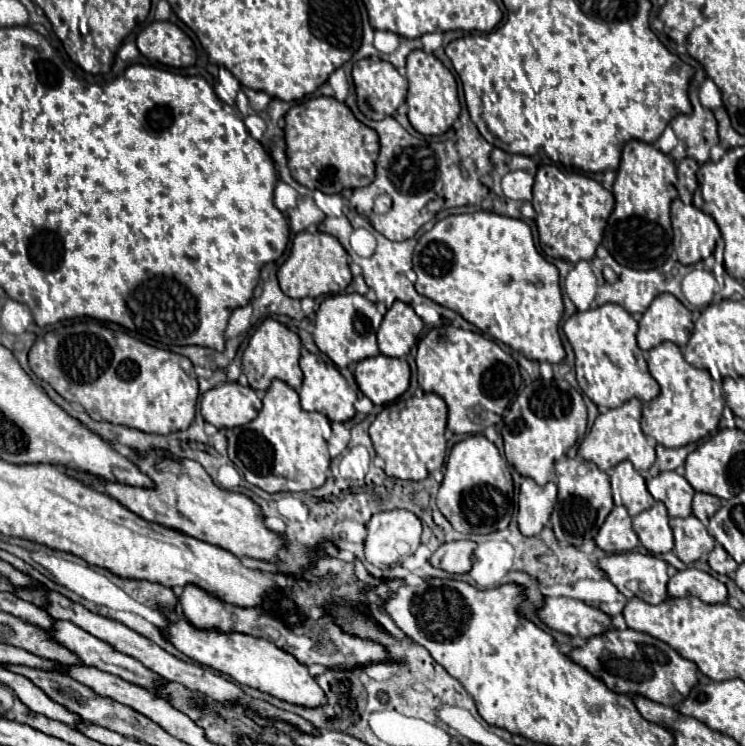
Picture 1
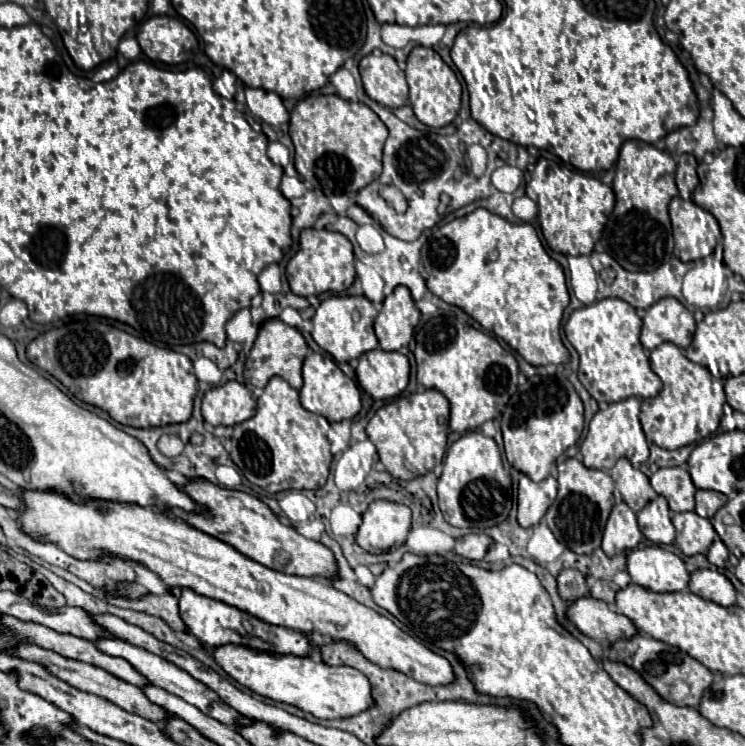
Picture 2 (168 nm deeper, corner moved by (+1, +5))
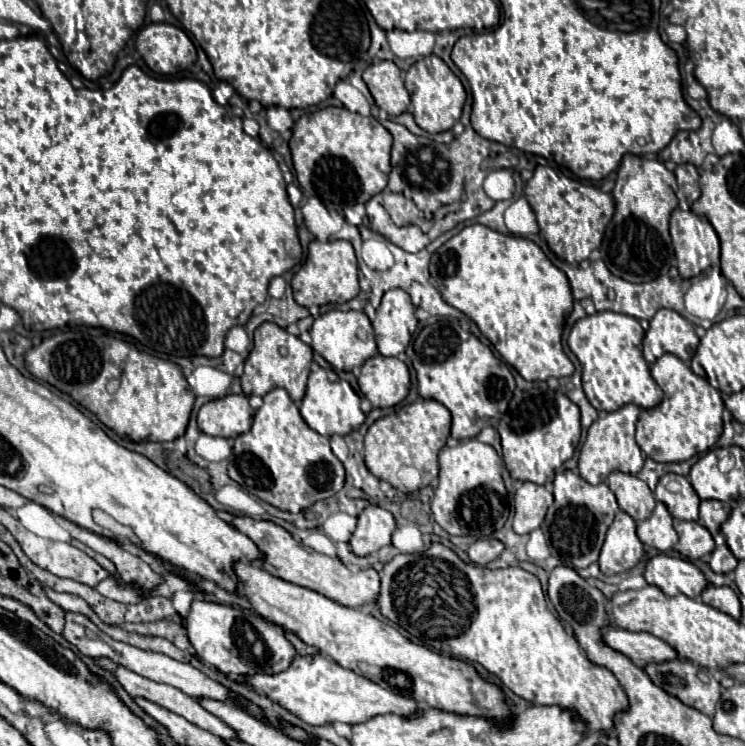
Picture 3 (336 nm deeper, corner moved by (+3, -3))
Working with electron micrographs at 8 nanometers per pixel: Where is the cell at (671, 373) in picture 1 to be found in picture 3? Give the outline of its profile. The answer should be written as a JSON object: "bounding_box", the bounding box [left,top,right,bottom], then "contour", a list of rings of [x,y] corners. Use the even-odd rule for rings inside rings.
{"bounding_box":[636,354,725,464],"contour":[[[664,354],[652,364],[652,378],[664,390],[664,400],[650,410],[640,410],[636,424],[636,442],[640,450],[654,462],[662,464],[684,462],[692,456],[708,452],[723,431],[725,404],[721,392],[710,386],[704,378],[696,376],[674,354]]]}

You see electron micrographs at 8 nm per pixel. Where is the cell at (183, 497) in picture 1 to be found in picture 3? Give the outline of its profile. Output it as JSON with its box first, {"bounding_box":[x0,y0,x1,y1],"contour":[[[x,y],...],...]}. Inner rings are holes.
{"bounding_box":[232,516,380,608],"contour":[[[234,516],[232,522],[242,534],[252,538],[252,542],[264,552],[264,570],[270,572],[276,578],[282,578],[286,582],[310,588],[342,606],[350,608],[366,608],[370,604],[376,604],[378,592],[380,592],[380,576],[374,568],[352,572],[348,570],[338,558],[330,558],[324,554],[318,554],[316,550],[308,548],[304,542],[294,540],[290,532],[286,532],[282,526],[266,520],[252,520],[248,516]]]}

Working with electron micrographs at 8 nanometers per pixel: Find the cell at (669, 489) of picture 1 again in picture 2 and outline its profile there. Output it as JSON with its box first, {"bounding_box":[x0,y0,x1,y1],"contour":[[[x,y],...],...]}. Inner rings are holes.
{"bounding_box":[650,468,696,512],"contour":[[[660,468],[650,476],[652,488],[668,500],[672,512],[694,510],[696,486],[686,468]]]}

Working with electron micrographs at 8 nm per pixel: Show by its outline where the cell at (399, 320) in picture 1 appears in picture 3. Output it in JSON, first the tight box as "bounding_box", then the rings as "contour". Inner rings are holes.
{"bounding_box":[372,288,418,356],"contour":[[[400,288],[388,290],[376,310],[376,320],[372,322],[378,352],[382,356],[398,356],[404,352],[418,324],[418,320],[414,320],[416,316],[410,296]]]}

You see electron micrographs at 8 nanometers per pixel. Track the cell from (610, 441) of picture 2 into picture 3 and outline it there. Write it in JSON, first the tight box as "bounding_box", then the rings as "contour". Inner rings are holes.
{"bounding_box":[578,404,644,484],"contour":[[[626,404],[624,408],[620,408],[616,412],[602,414],[588,428],[588,436],[586,436],[586,442],[580,448],[580,458],[578,458],[580,476],[588,484],[600,484],[600,482],[604,482],[606,476],[610,472],[614,472],[614,470],[628,472],[628,474],[638,474],[642,470],[644,456],[642,456],[640,446],[634,440],[634,426],[636,426],[636,420],[638,420],[638,412],[640,412],[638,406]]]}

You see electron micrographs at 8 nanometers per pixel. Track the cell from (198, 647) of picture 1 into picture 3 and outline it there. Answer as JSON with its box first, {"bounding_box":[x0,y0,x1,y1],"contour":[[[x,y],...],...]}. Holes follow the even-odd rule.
{"bounding_box":[246,654,422,724],"contour":[[[322,654],[312,656],[296,656],[288,670],[268,676],[268,674],[254,674],[246,678],[254,690],[266,694],[270,700],[284,706],[288,712],[296,714],[308,724],[332,724],[332,722],[346,722],[346,724],[358,724],[362,720],[368,720],[376,714],[398,714],[398,716],[412,716],[416,712],[422,712],[416,704],[416,700],[398,696],[390,690],[384,690],[382,686],[374,684],[372,680],[366,680],[364,676],[358,676],[336,662],[328,660]]]}

